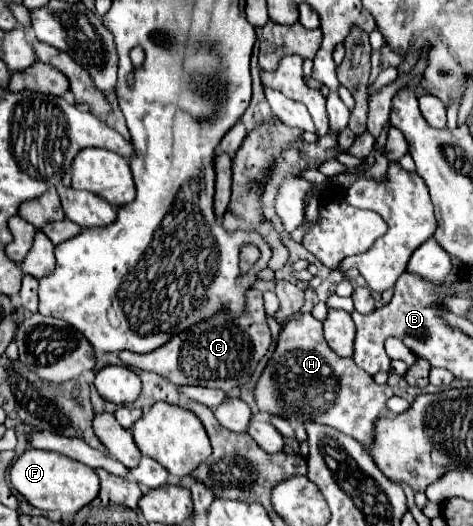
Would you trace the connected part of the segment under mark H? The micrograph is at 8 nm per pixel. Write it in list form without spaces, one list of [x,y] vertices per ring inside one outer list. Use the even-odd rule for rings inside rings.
[[[300,314],[284,324],[278,346],[254,390],[260,410],[278,414],[290,422],[320,422],[332,426],[364,446],[374,442],[376,420],[390,416],[386,408],[390,396],[392,388],[388,384],[376,384],[352,358],[340,358],[330,350],[322,334],[322,324],[312,314]]]

